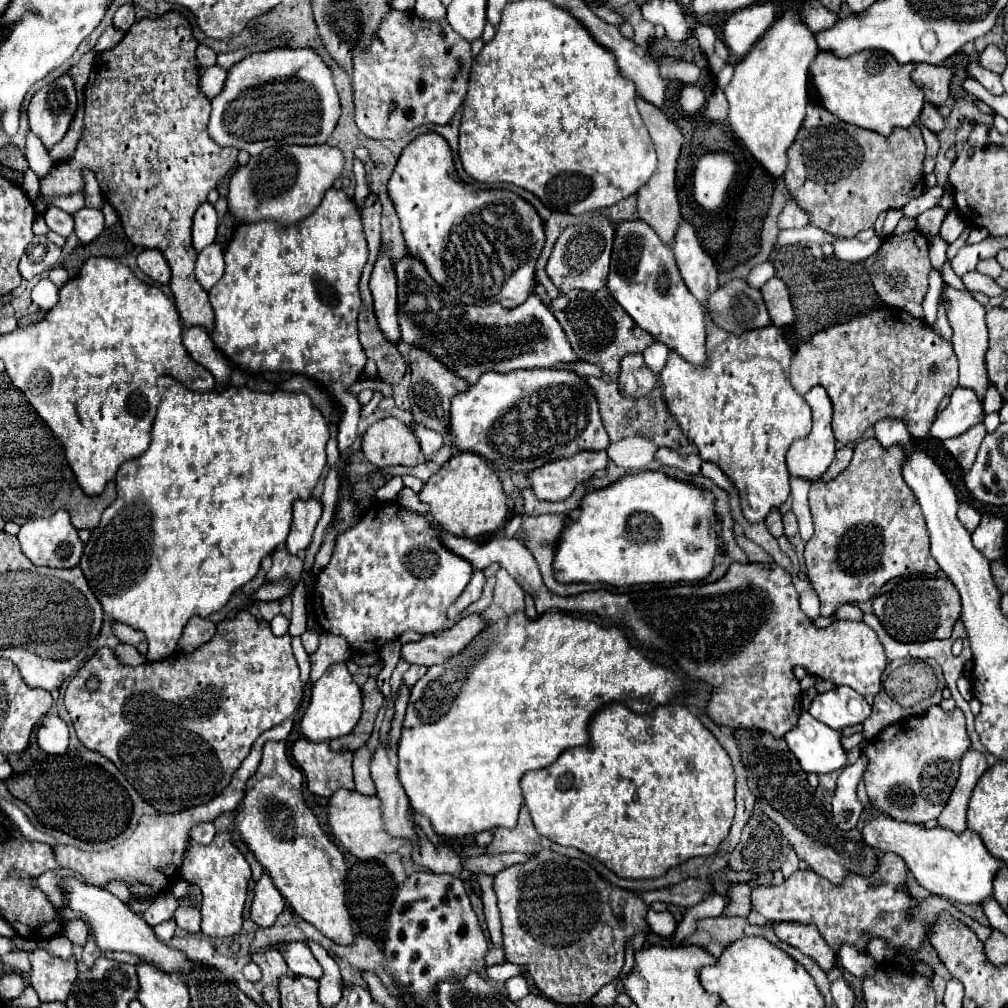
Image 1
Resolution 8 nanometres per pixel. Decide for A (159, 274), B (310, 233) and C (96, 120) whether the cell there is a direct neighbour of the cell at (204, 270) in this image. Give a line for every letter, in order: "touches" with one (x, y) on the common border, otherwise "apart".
A: apart
B: touches (223, 273)
C: touches (195, 275)

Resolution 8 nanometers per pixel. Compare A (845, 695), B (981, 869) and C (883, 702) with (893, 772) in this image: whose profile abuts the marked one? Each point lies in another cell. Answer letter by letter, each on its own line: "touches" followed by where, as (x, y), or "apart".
A: apart
B: touches (897, 819)
C: touches (889, 726)

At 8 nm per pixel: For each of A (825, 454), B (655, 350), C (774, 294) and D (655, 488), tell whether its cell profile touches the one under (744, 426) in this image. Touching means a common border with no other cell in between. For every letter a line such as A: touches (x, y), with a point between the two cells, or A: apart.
A: touches (799, 437)
B: touches (664, 364)
C: touches (777, 326)
D: apart

